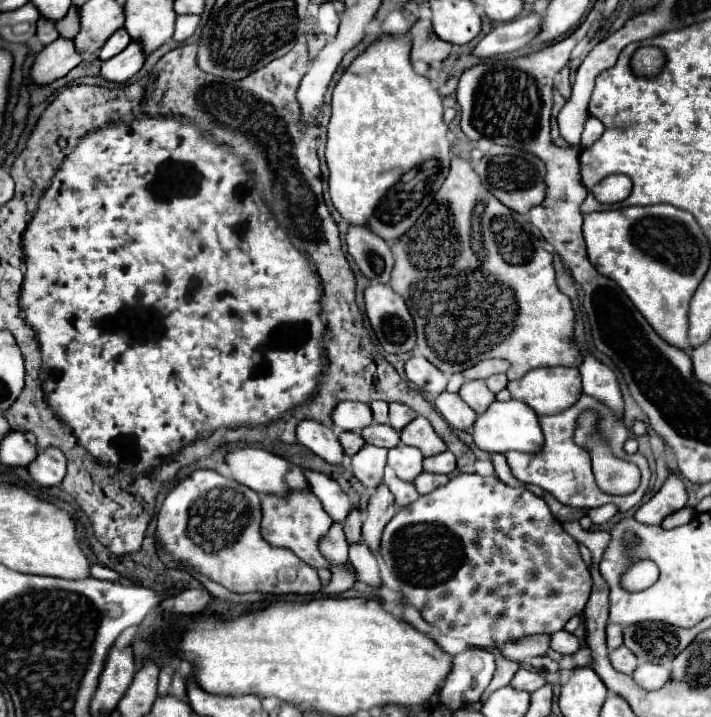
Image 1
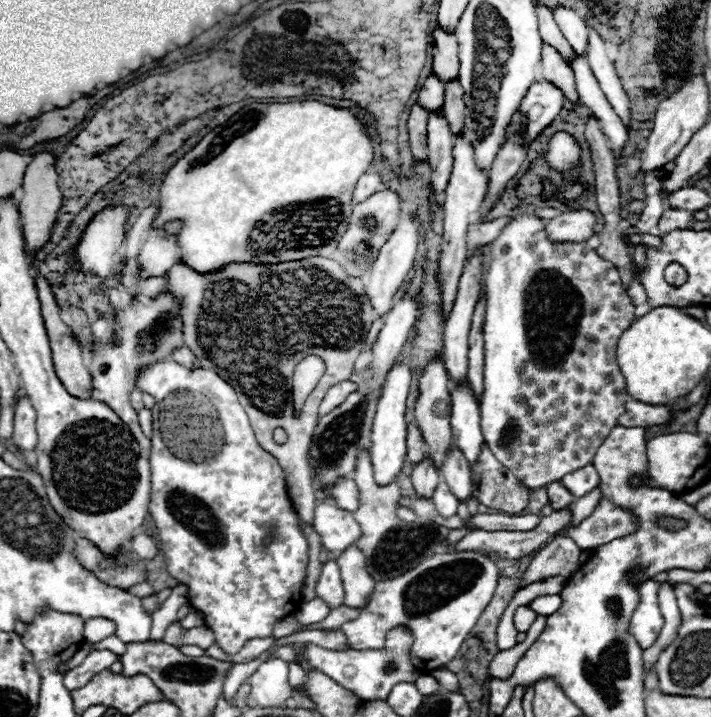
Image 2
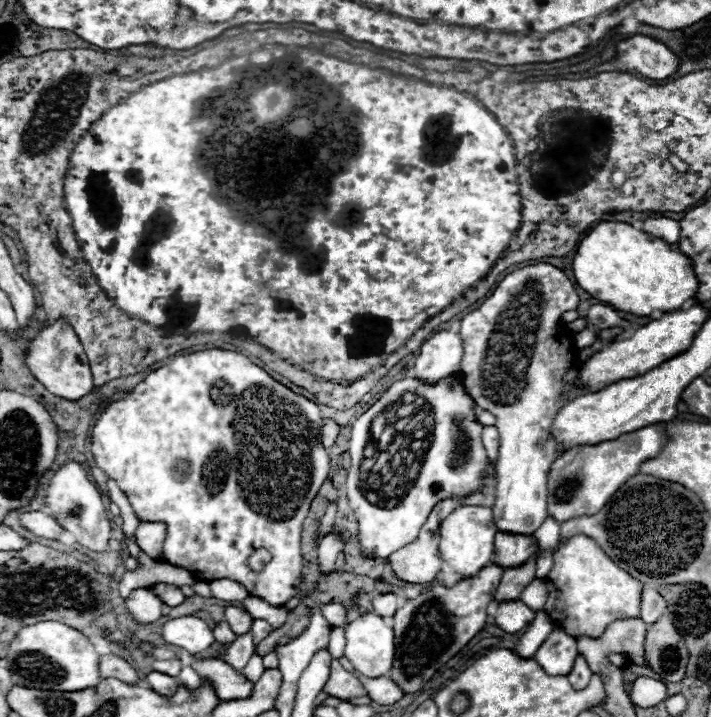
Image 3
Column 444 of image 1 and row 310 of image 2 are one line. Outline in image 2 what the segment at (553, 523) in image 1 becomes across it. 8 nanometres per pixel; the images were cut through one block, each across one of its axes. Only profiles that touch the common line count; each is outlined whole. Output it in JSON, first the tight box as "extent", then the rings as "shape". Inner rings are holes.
{"extent":[480,212,652,488],"shape":[[[524,212],[520,216],[514,216],[500,232],[500,236],[490,244],[490,266],[482,278],[482,292],[486,292],[486,312],[484,312],[484,394],[480,400],[480,412],[482,412],[482,436],[486,446],[492,450],[492,454],[502,462],[502,466],[508,466],[512,474],[526,486],[526,488],[542,488],[550,482],[560,480],[564,474],[570,474],[586,464],[592,462],[598,446],[608,438],[612,428],[618,424],[618,418],[624,414],[624,404],[630,400],[626,392],[626,382],[622,378],[620,366],[616,362],[616,344],[622,332],[638,317],[644,316],[652,307],[643,304],[637,309],[632,300],[628,298],[628,292],[622,288],[620,276],[612,262],[604,260],[596,250],[592,250],[586,242],[552,242],[546,234],[546,222],[534,214]]]}

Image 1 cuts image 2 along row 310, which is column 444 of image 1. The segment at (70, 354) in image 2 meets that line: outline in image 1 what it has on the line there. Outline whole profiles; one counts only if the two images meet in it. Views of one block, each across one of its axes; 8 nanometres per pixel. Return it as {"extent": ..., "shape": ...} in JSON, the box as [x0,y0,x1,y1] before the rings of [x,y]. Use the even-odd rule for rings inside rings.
{"extent":[410,20,452,64],"shape":[[[418,20],[412,26],[410,36],[412,36],[412,52],[410,52],[412,62],[416,62],[416,60],[422,60],[426,64],[440,62],[440,60],[448,58],[448,54],[452,50],[452,44],[440,40],[432,32],[430,20]]]}

